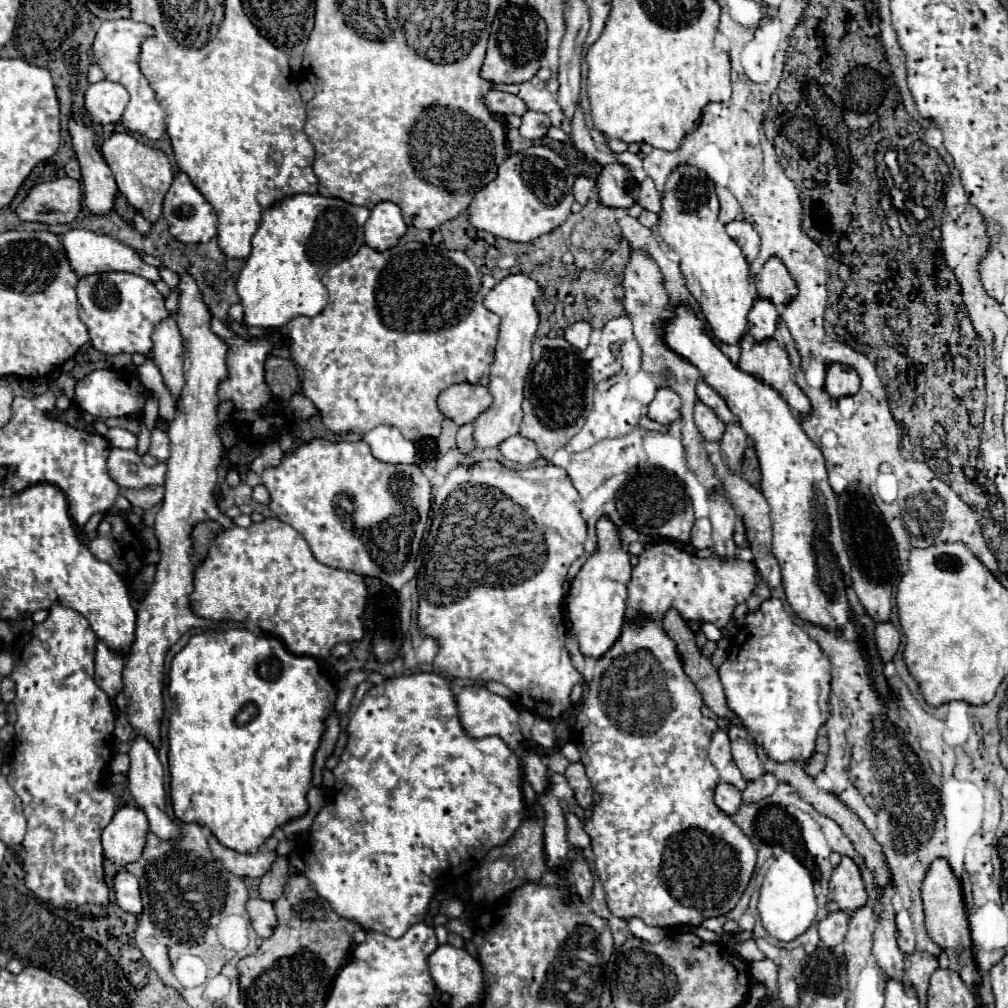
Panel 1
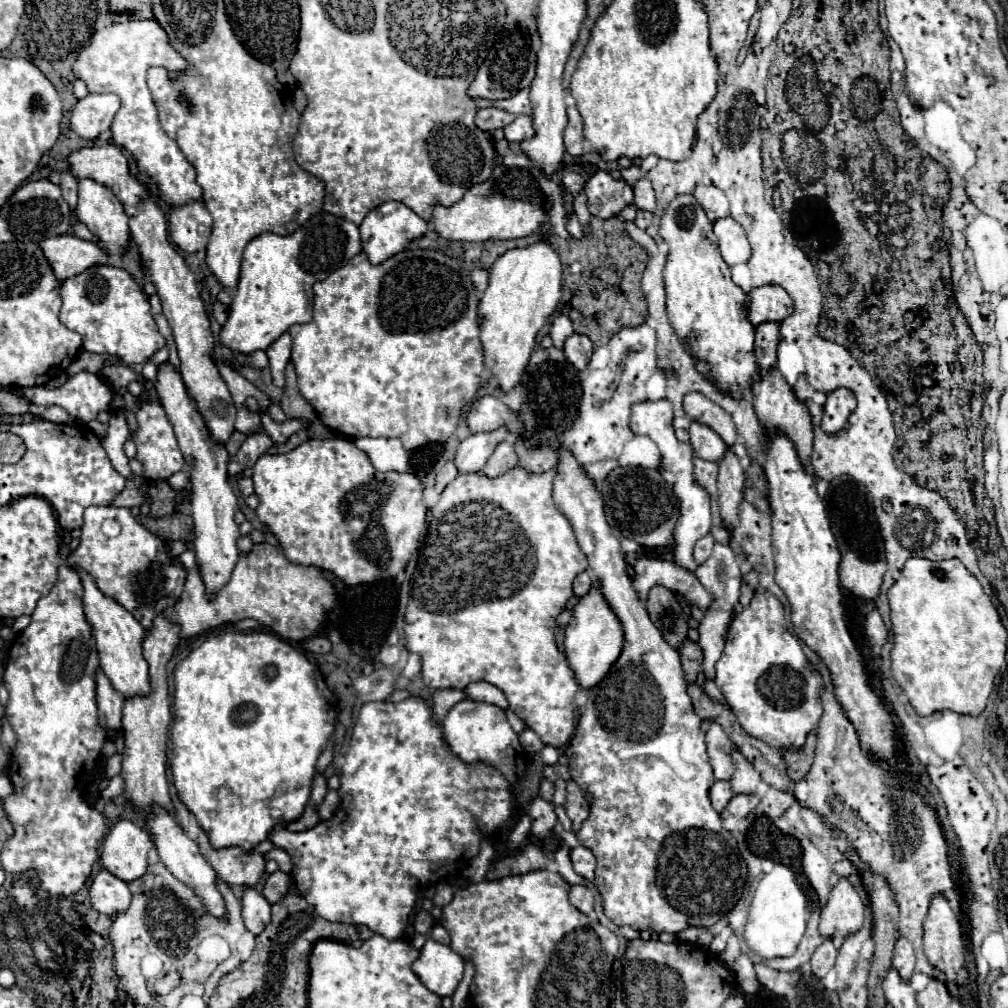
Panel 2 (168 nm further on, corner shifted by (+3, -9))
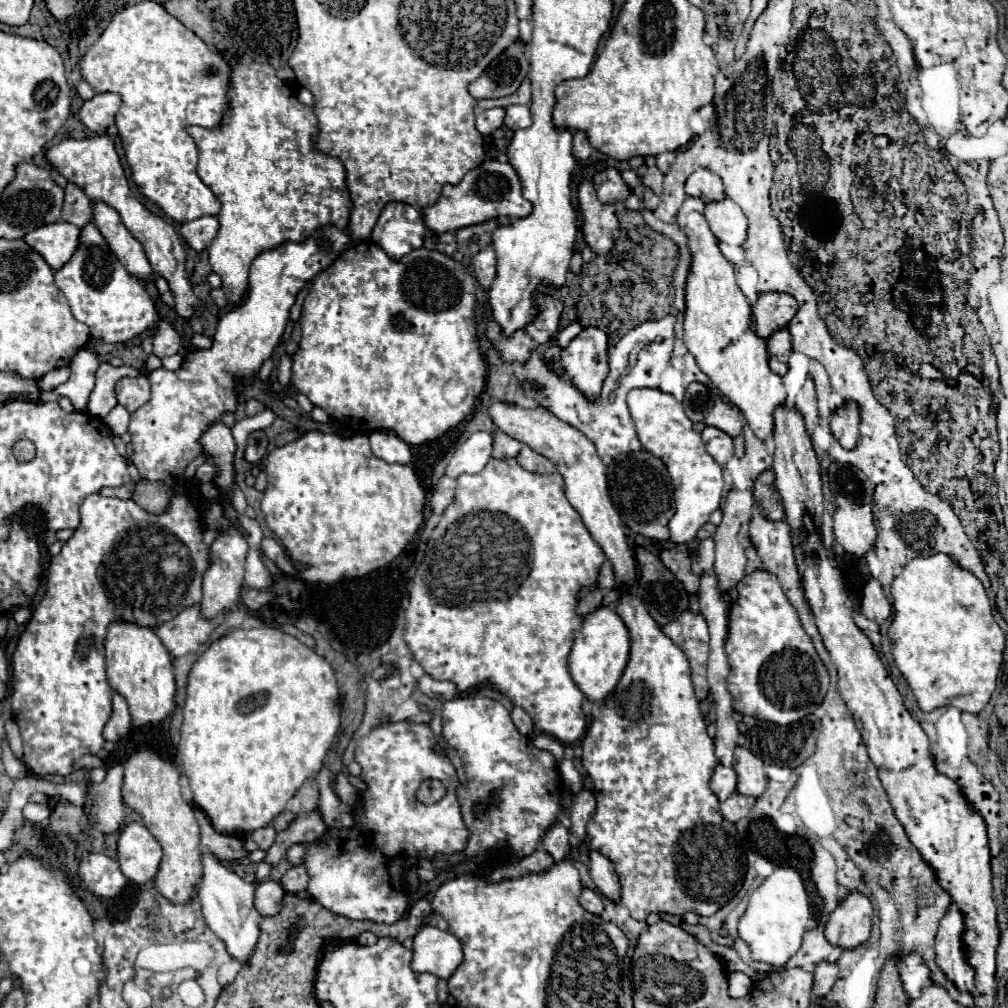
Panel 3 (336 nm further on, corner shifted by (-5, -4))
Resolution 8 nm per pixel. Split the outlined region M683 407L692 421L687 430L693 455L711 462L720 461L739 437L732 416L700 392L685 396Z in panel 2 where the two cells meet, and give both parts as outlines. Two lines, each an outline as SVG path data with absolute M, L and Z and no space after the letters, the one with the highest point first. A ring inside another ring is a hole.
M690 392L683 398L683 407L691 421L710 426L727 445L736 444L737 432L732 416L700 392Z
M692 421L689 427L687 430L693 455L711 462L720 461L729 445L706 424Z

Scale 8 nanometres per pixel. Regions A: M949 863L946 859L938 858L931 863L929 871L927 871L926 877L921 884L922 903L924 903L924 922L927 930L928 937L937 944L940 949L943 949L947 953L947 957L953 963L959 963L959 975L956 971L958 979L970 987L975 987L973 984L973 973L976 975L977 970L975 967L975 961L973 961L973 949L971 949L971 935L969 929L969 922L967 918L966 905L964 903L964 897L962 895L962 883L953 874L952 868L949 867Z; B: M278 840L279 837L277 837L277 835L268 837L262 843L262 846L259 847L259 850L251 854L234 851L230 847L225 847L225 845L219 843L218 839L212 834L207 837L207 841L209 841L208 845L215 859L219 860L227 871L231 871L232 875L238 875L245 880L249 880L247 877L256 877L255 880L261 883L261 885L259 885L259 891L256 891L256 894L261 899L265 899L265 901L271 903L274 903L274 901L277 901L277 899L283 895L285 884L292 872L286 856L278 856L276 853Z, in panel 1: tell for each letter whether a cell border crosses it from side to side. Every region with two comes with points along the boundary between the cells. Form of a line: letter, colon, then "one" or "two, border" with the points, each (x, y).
A: one
B: two, border (278, 856), (272, 862), (269, 869), (257, 879)

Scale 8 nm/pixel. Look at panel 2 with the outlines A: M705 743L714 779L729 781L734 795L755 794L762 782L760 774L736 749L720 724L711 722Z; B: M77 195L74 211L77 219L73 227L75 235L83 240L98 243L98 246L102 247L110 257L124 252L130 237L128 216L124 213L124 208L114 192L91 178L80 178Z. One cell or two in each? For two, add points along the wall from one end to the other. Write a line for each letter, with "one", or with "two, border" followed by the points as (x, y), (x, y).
A: two, border (735, 747), (730, 752), (734, 769), (729, 781)
B: two, border (76, 221), (78, 220), (83, 223), (99, 239), (96, 242)

